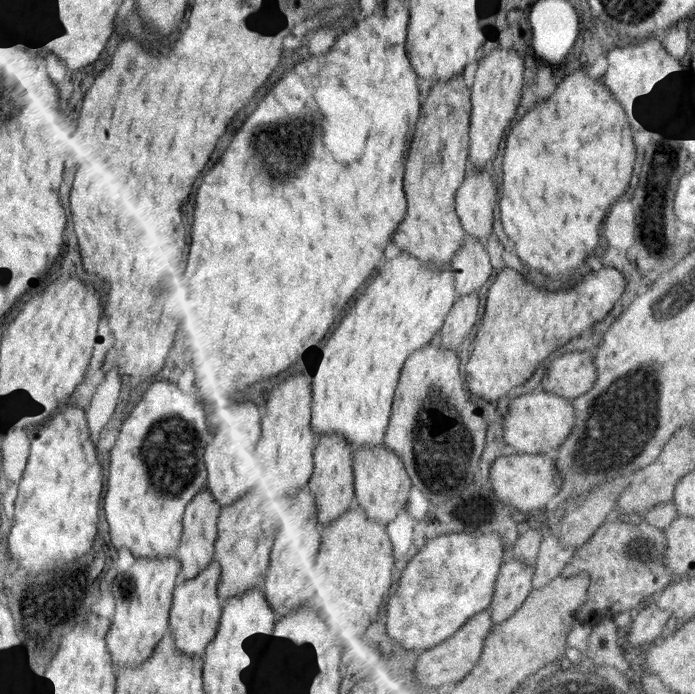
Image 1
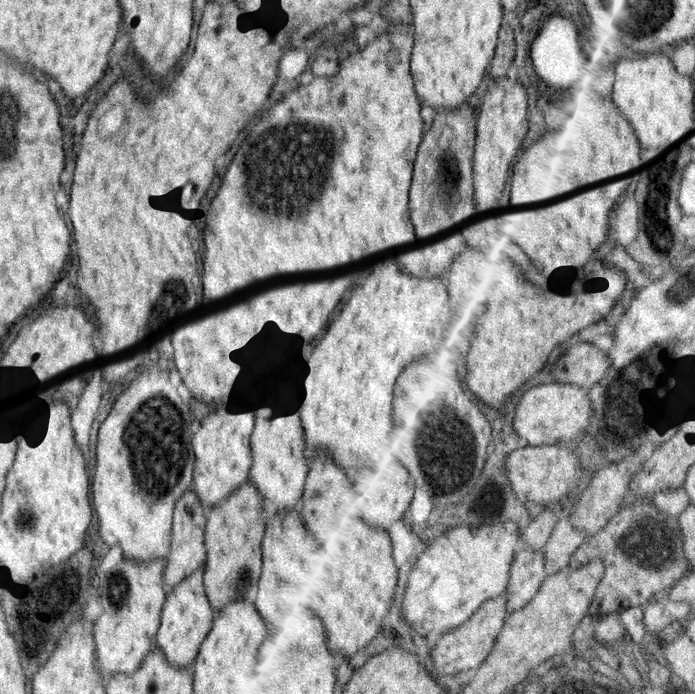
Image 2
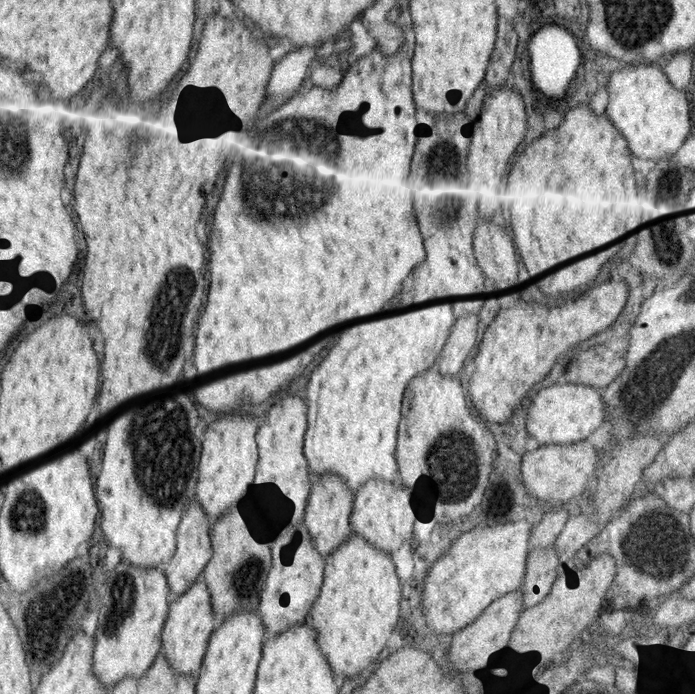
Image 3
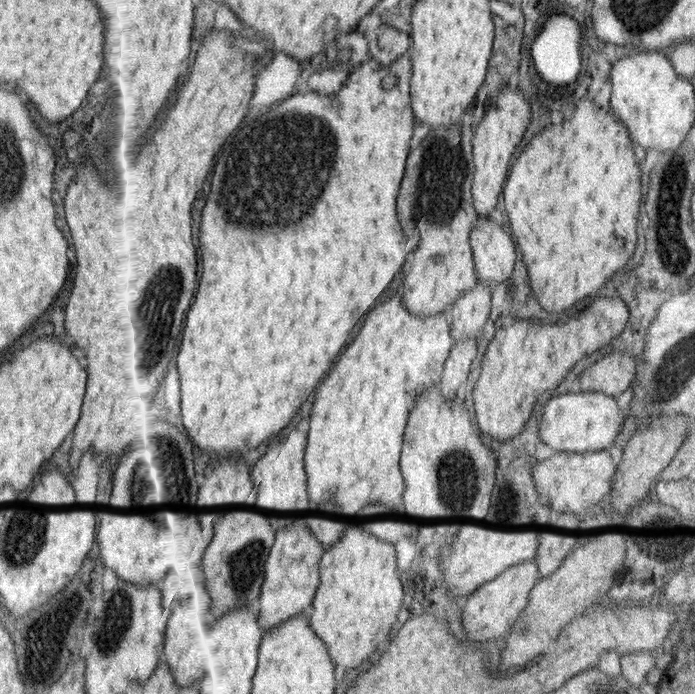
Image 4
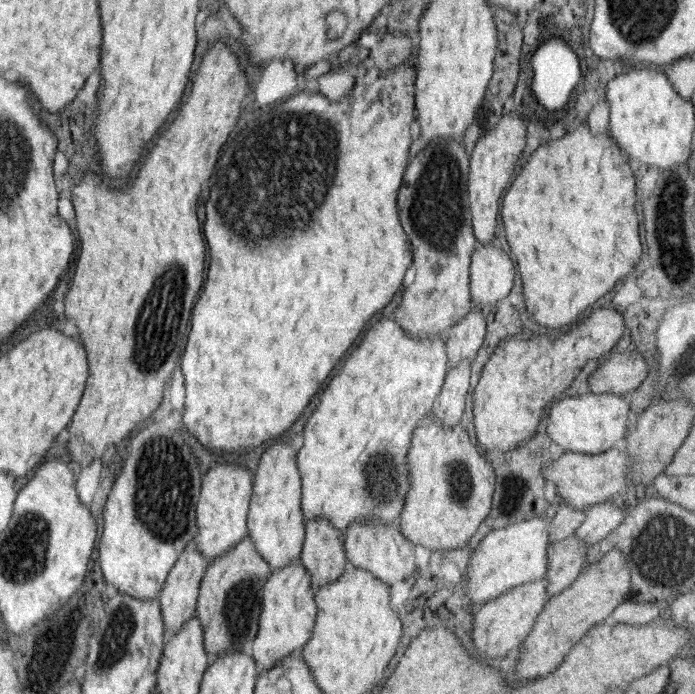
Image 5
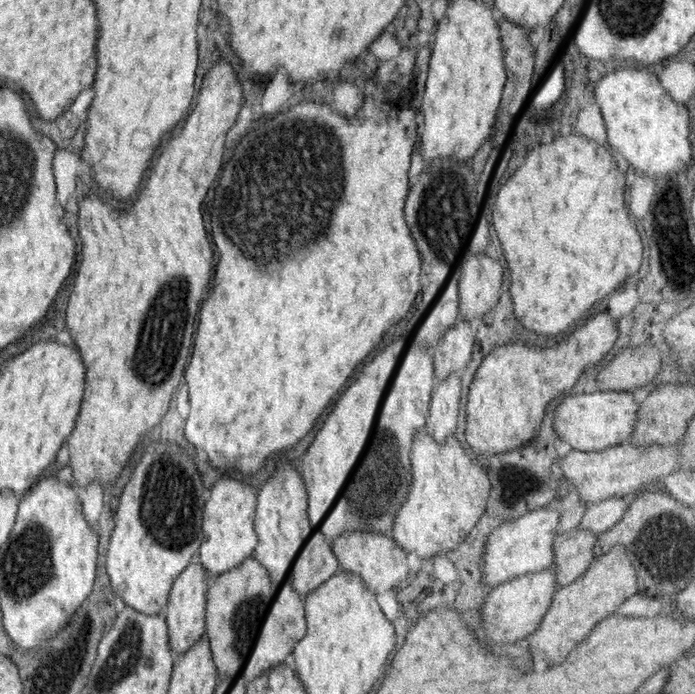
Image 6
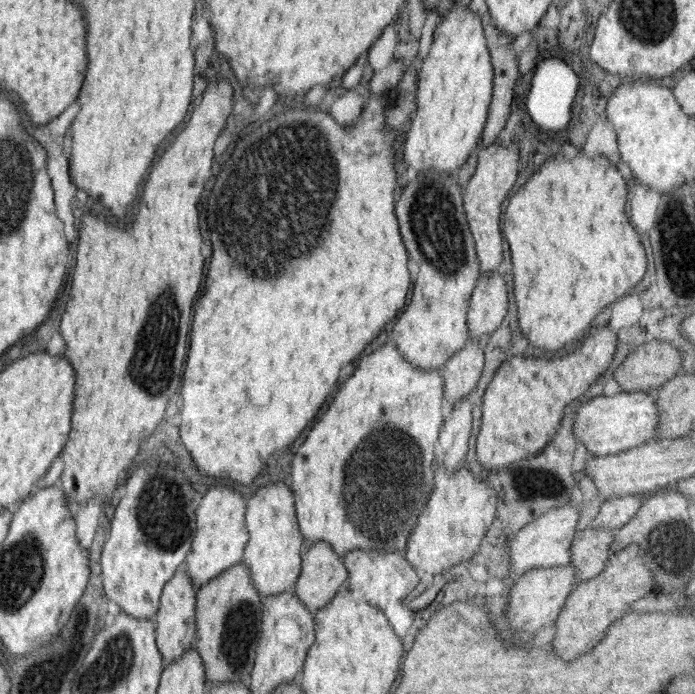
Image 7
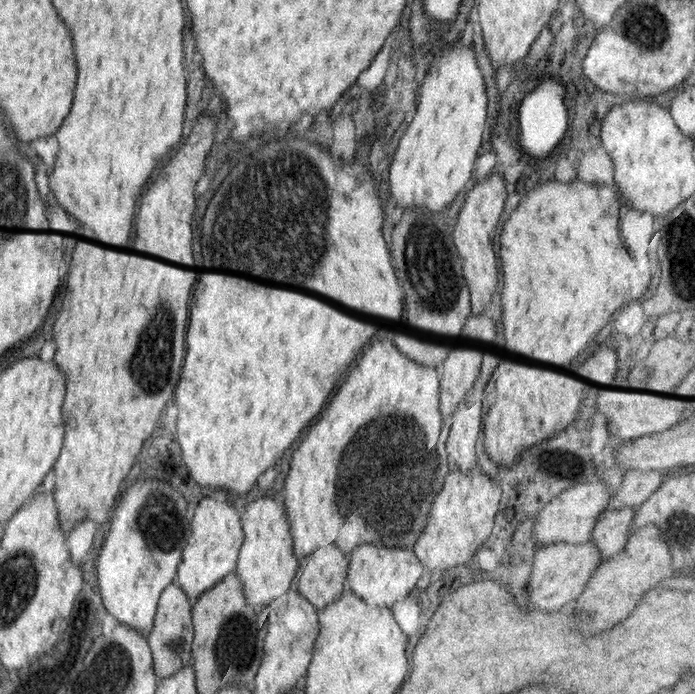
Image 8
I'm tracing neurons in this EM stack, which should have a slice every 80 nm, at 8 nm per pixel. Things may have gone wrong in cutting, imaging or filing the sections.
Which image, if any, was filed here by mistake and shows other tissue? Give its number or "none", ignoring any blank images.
none

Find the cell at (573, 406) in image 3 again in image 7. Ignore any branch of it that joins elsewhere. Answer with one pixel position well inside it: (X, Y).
(606, 425)

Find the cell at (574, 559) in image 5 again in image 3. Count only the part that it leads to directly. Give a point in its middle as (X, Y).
(542, 571)

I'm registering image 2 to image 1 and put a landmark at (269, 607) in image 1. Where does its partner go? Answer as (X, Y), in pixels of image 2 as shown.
(261, 600)

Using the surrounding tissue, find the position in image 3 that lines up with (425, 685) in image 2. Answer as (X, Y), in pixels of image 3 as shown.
(428, 692)

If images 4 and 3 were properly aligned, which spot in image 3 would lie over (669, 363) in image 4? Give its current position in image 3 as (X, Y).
(666, 355)

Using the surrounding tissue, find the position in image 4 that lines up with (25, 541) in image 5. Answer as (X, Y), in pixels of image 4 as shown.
(22, 537)

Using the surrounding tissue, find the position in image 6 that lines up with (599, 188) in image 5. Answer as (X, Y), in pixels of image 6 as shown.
(593, 185)

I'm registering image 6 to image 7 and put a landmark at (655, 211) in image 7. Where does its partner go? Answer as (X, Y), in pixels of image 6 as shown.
(651, 209)

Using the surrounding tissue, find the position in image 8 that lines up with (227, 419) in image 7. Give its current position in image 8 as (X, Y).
(223, 417)

